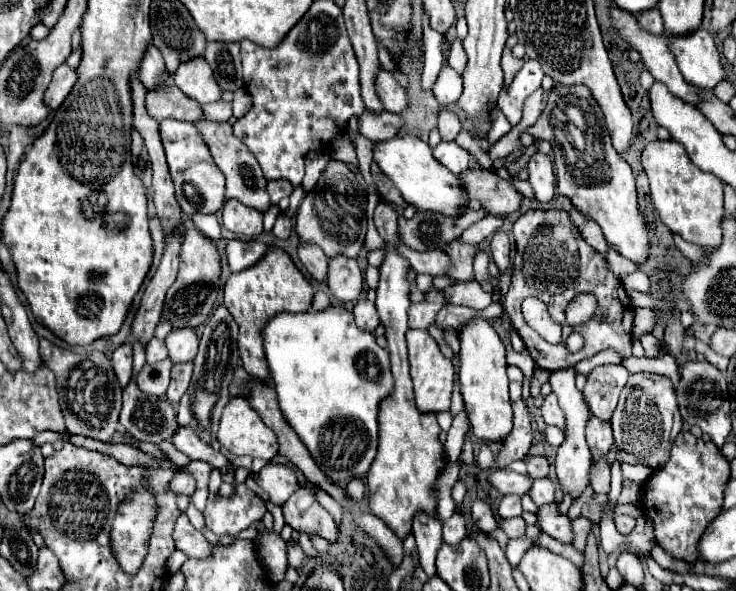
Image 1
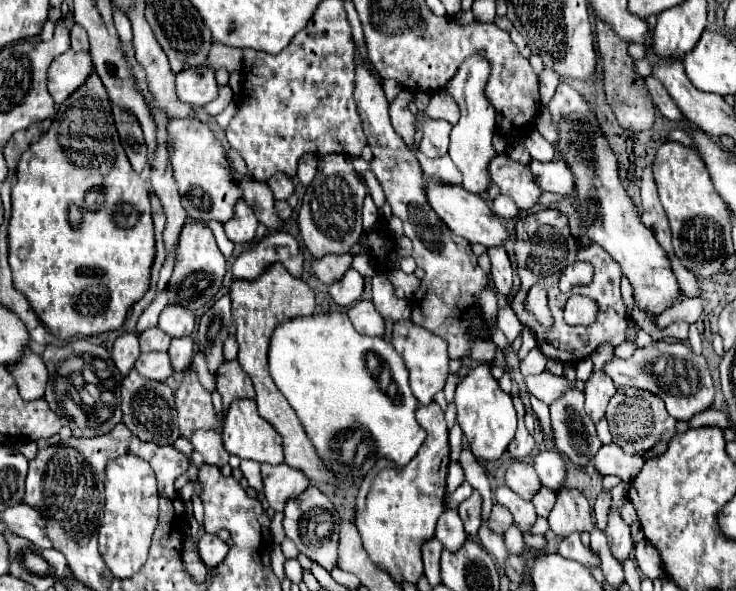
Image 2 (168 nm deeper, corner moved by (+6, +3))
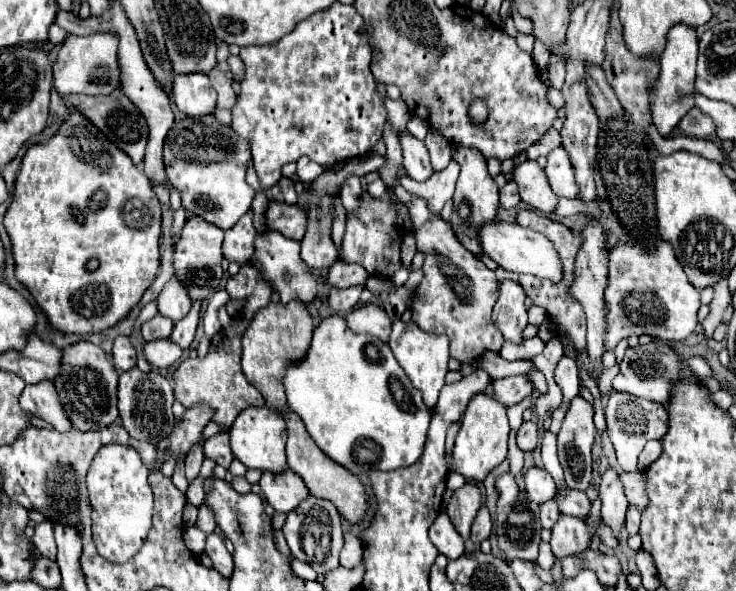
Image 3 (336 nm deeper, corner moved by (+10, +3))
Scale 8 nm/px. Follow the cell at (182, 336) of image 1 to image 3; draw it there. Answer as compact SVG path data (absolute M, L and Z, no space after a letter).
M172 278L170 282L166 282L166 286L162 288L156 302L158 302L160 314L174 320L174 322L178 318L184 318L186 310L190 310L190 306L192 306L192 300L190 300L188 292L178 278Z

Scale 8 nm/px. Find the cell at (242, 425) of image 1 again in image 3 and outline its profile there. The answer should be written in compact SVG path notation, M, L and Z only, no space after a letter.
M250 408L242 410L230 428L230 442L234 456L246 466L262 472L282 474L288 470L286 466L286 424L278 410L272 408Z

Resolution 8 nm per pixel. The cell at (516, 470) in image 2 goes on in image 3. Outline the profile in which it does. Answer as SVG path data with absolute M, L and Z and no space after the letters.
M530 468L524 474L524 488L526 496L538 504L544 504L556 496L556 484L544 468Z

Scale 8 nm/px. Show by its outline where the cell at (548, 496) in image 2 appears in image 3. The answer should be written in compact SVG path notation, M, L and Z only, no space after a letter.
M550 500L550 502L546 502L546 504L540 506L540 522L542 522L544 528L552 530L552 526L554 526L556 520L558 520L558 516L560 516L560 508L558 508L556 502Z

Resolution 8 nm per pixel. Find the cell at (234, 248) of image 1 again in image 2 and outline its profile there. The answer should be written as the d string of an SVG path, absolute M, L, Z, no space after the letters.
M274 232L270 236L266 236L264 240L260 240L256 246L244 250L232 264L232 274L236 278L246 278L252 280L256 278L256 274L262 274L262 270L274 262L280 262L286 266L286 270L292 276L302 274L302 250L296 242L296 238L292 238L286 232Z

